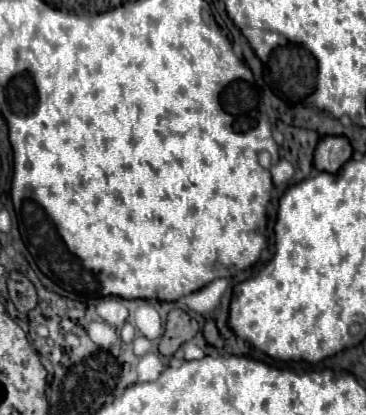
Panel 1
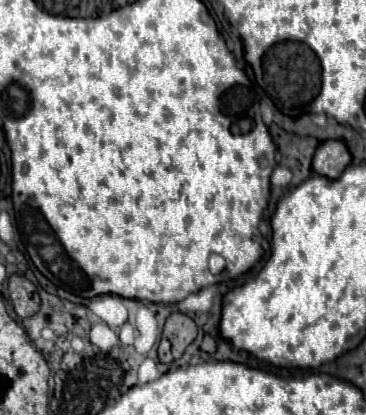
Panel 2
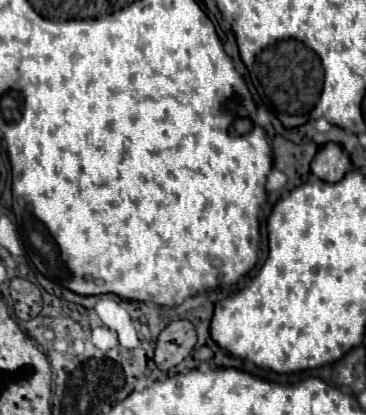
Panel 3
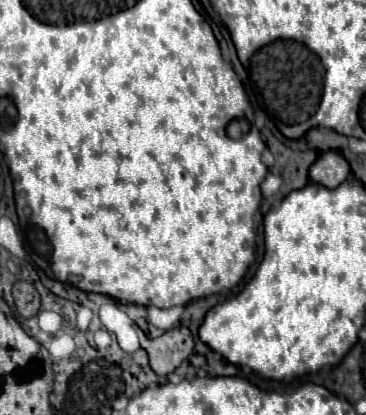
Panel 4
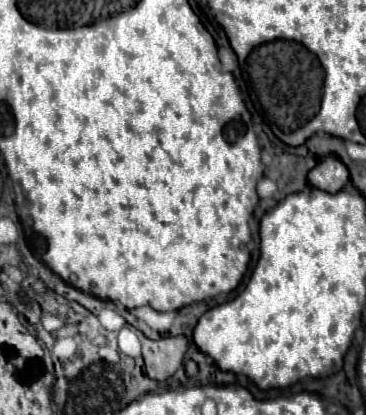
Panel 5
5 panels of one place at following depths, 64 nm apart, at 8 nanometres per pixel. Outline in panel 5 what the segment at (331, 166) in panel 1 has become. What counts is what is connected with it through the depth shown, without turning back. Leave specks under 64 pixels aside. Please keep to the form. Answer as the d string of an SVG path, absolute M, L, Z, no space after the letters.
M328 156L308 172L308 182L312 188L336 194L348 184L348 170L338 158Z

